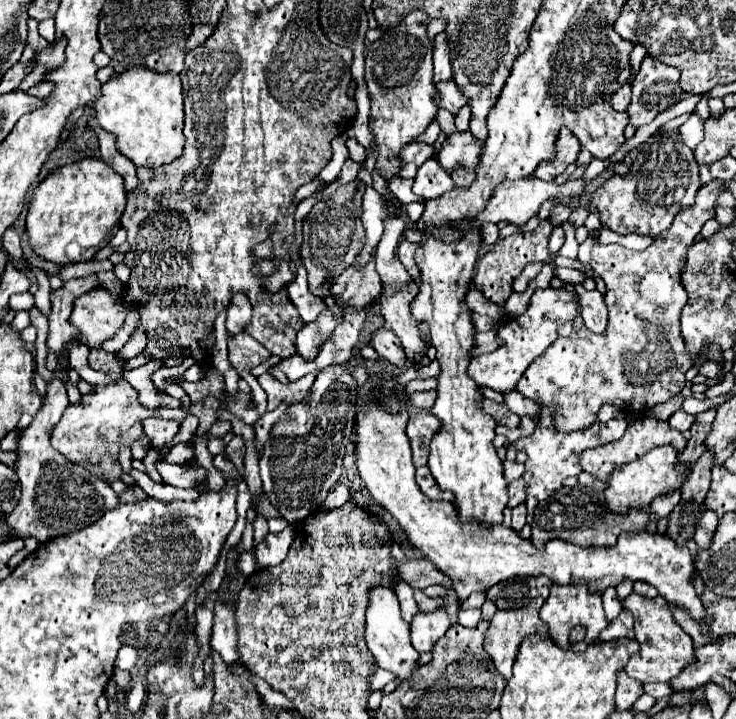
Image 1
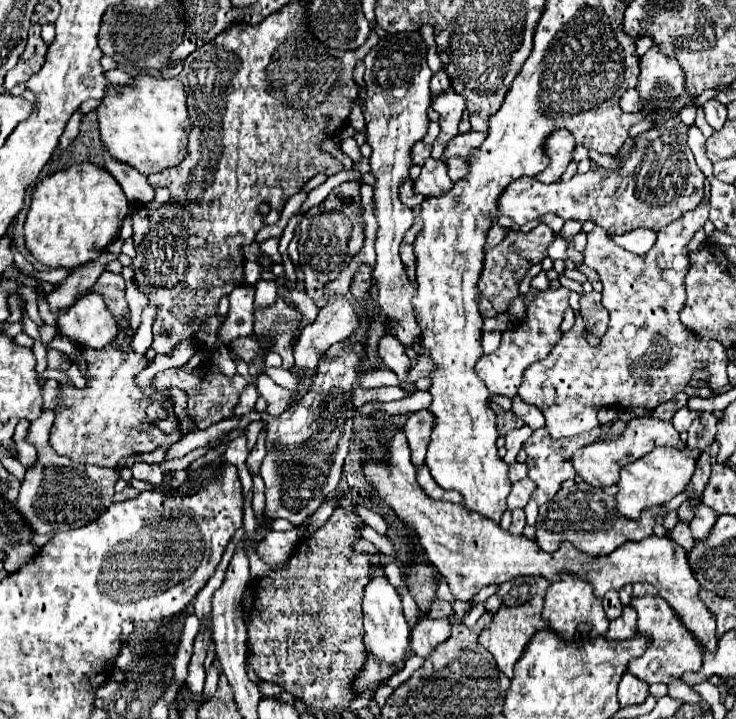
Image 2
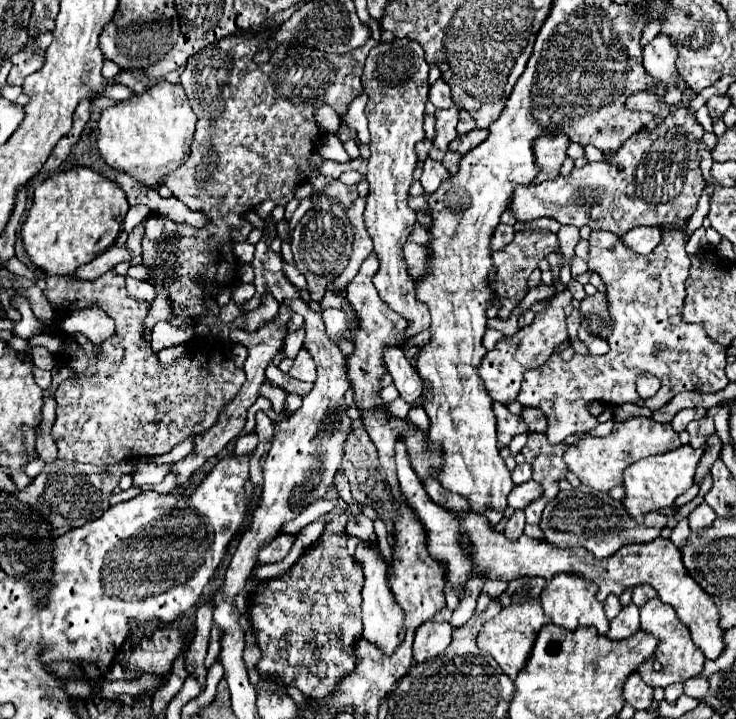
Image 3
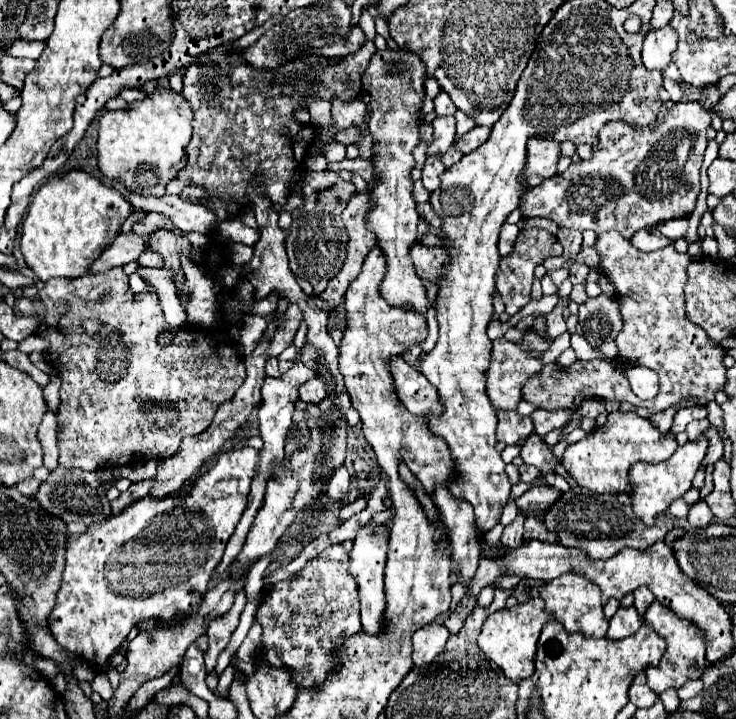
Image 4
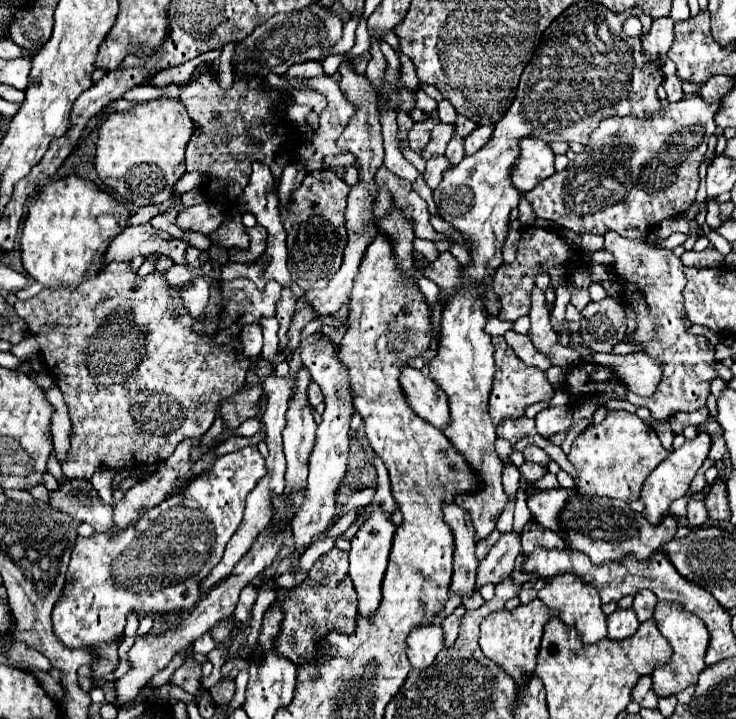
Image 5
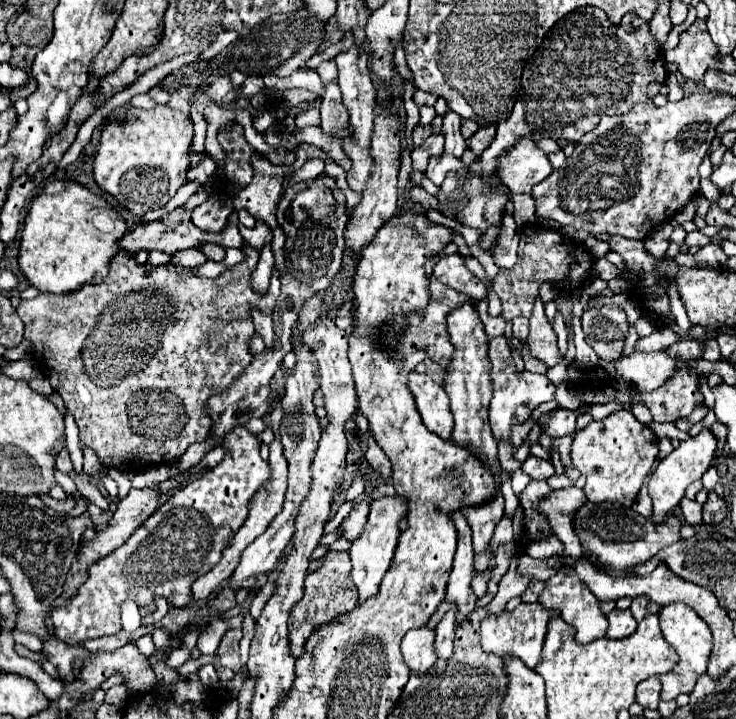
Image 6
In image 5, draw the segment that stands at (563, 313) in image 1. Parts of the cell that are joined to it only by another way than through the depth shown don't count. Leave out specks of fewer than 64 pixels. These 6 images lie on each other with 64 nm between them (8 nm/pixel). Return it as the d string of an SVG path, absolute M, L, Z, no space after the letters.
M502 336L492 338L494 342L494 360L496 360L496 372L494 372L494 384L492 384L492 392L490 392L490 416L494 418L494 424L500 424L500 420L504 418L518 418L524 414L526 406L534 404L534 402L546 402L554 396L554 388L552 384L546 380L546 374L536 368L536 366L528 366L524 364L516 352L506 344L506 340Z

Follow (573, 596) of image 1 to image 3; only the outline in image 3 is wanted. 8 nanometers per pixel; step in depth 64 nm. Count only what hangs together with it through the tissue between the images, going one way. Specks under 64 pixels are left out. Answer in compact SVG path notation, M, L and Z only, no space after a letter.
M556 574L552 580L548 580L546 590L542 590L542 594L540 594L544 614L550 618L552 624L562 626L570 632L574 632L578 626L594 626L598 630L598 634L606 634L608 632L608 620L604 616L602 604L594 596L596 590L598 590L598 586L594 586L594 582L586 582L586 578L582 578L582 576Z

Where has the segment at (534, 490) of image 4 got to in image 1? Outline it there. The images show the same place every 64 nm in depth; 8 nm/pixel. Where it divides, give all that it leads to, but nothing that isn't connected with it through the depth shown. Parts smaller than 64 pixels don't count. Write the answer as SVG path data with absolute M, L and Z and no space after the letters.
M518 478L518 480L514 480L514 482L510 482L508 484L508 506L510 508L514 508L514 506L518 506L520 502L524 502L524 498L526 498L526 492L524 492L524 480L522 478Z

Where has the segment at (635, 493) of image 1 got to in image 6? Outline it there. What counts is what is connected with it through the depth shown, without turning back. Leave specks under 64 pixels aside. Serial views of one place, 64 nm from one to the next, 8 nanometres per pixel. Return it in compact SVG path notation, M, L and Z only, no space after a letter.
M702 430L696 438L688 438L688 440L680 442L680 446L670 456L660 460L660 464L648 478L648 494L654 504L654 508L652 508L654 522L662 522L662 518L666 518L670 514L670 510L674 506L678 506L678 502L684 498L684 490L688 488L688 484L702 478L702 474L710 468L710 462L714 458L714 446L716 446L714 434L710 434L708 430Z

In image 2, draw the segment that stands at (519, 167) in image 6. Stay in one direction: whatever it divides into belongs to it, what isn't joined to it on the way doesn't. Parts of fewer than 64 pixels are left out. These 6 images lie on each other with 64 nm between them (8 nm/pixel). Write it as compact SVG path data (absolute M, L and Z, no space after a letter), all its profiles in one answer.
M564 128L556 130L550 136L550 142L546 142L546 152L550 156L550 166L544 172L540 172L536 178L540 182L546 182L546 184L550 184L554 180L560 180L566 166L572 162L574 146L576 146L576 140L568 130L564 130Z

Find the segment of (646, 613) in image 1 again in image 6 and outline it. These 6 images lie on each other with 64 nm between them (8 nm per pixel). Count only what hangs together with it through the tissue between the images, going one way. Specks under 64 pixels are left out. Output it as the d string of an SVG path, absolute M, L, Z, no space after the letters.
M682 602L662 606L660 612L658 612L658 618L660 618L660 628L662 628L664 638L670 642L670 646L674 646L674 650L680 656L674 670L658 676L660 682L662 682L660 698L662 700L676 700L676 696L680 692L692 692L698 676L706 672L706 658L710 656L712 634L710 634L710 628L706 626L706 622L702 622L702 618L690 606L682 604Z

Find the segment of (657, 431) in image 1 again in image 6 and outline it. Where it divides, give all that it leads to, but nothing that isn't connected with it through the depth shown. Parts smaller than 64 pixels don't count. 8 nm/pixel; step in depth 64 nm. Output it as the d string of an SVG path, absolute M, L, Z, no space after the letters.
M618 410L600 422L590 422L584 430L576 432L572 442L572 466L586 478L584 492L592 502L612 500L624 506L632 506L638 492L652 472L658 460L658 438L656 434L640 424L632 412Z

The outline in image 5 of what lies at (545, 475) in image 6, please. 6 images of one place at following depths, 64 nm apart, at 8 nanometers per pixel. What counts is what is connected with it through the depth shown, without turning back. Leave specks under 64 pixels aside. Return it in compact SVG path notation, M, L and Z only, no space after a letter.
M524 462L524 464L520 466L520 474L522 474L528 482L534 482L534 480L542 478L542 476L546 474L546 470L544 470L542 466L534 464L534 462Z

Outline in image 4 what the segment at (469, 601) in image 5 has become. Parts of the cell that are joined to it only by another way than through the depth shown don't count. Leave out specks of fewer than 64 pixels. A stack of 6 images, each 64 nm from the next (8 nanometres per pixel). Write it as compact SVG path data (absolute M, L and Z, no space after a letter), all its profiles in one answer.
M455 583L452 585L451 589L451 604L449 613L454 612L456 610L457 605L459 604L460 600L468 594L468 588L462 584Z

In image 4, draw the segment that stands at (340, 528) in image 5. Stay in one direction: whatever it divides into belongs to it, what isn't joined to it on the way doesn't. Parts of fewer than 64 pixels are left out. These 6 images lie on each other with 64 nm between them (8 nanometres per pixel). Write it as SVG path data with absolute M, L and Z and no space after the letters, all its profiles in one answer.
M360 498L355 502L343 507L340 510L339 523L342 524L342 522L346 522L346 520L349 520L352 516L354 516L354 514L362 511L365 506L367 507L367 501Z

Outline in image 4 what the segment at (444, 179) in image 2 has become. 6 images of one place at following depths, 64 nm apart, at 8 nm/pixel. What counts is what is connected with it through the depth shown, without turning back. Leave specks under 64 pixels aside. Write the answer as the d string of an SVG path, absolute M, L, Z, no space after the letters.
M428 156L426 158L426 166L422 170L422 182L424 182L424 188L428 192L434 192L440 186L440 174L442 172L444 172L444 166L442 166L440 158Z

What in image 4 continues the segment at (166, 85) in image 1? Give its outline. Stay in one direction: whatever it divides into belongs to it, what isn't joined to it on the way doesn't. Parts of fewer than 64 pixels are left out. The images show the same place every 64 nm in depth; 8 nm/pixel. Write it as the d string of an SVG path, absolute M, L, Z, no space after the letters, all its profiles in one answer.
M156 88L144 100L132 102L124 110L110 110L100 118L98 166L104 176L120 180L126 190L144 196L164 196L166 184L186 166L186 146L192 138L190 102L170 88Z

